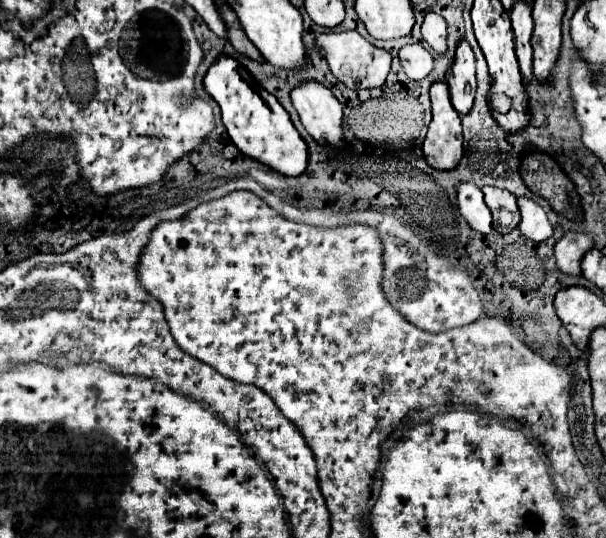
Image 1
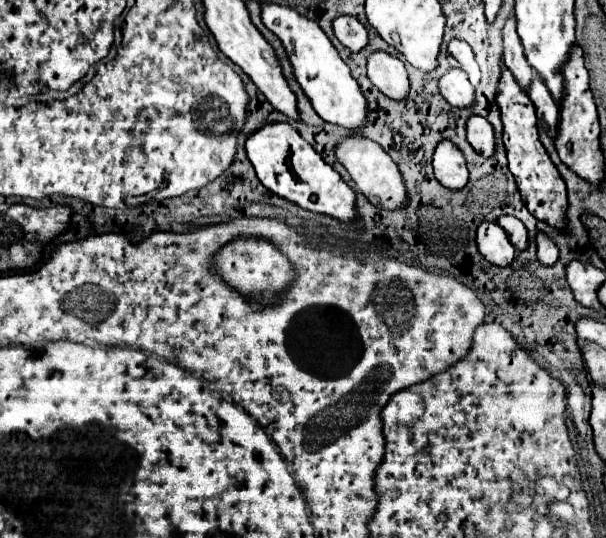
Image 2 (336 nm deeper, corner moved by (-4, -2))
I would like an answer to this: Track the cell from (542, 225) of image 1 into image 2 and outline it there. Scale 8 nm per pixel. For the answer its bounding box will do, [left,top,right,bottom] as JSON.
[536,233,558,265]

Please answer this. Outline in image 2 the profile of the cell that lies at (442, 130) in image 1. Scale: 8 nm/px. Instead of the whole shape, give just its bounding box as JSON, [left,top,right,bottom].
[432,141,468,189]

